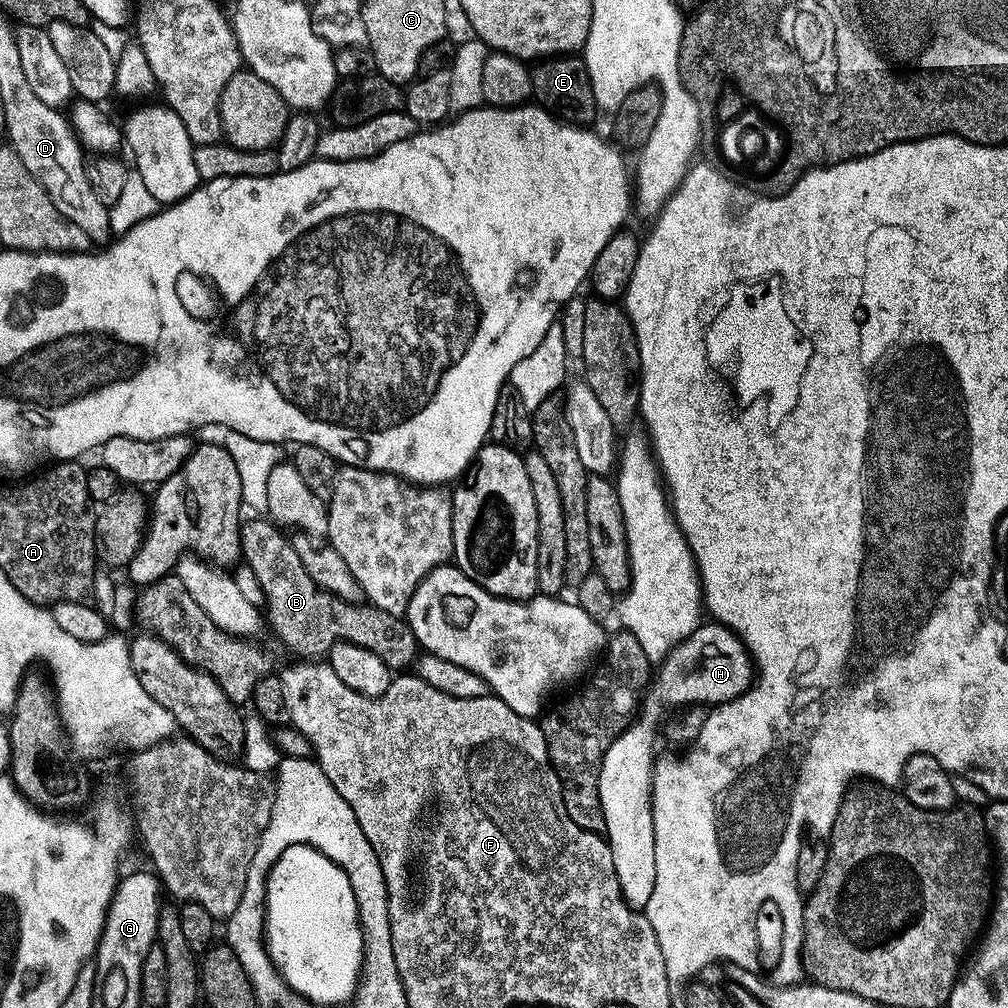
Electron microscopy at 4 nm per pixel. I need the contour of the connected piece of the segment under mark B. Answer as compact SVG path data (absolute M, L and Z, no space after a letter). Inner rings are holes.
M271 519L248 520L241 525L241 555L253 568L264 592L266 616L272 619L272 628L297 652L300 658L324 658L340 640L362 646L393 670L404 670L418 656L416 636L408 627L407 619L386 614L367 602L351 604L326 590L322 590L306 574L306 566L292 548L292 541Z

